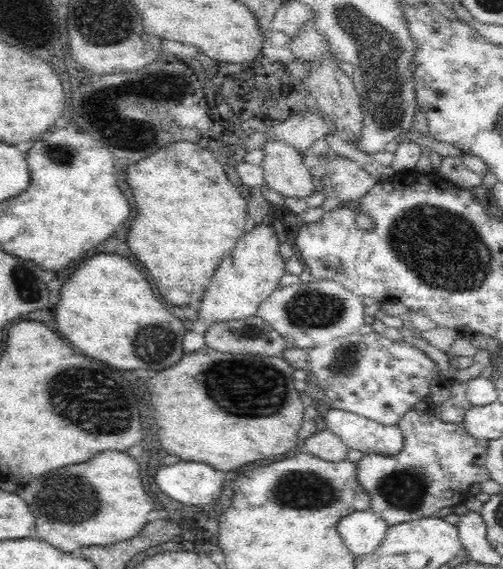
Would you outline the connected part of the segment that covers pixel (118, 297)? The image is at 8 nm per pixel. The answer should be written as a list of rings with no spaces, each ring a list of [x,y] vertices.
[[[112,253],[90,257],[62,285],[56,327],[84,355],[122,371],[172,367],[185,353],[182,339],[188,330],[154,297],[150,283],[136,265]]]

